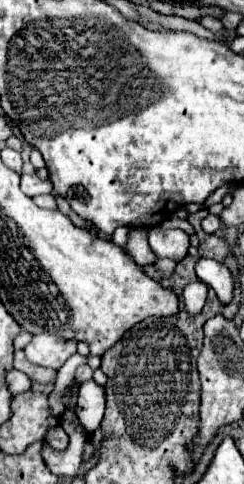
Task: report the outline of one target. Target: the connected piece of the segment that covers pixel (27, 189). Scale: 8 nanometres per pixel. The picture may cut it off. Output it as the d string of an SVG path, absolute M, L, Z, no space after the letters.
M22 174L22 192L26 196L38 196L38 194L46 194L52 192L52 184L50 180L40 180L36 174Z

